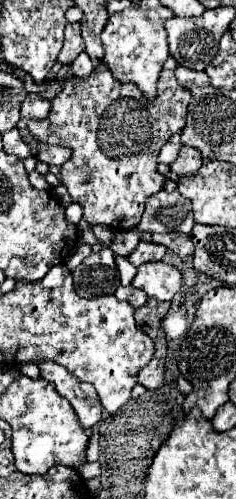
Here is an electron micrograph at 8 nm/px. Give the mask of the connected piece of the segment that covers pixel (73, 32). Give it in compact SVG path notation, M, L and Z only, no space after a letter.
M80 22L76 24L66 24L66 32L64 32L64 46L58 54L58 62L60 64L72 64L74 58L84 50L84 42L80 36Z

